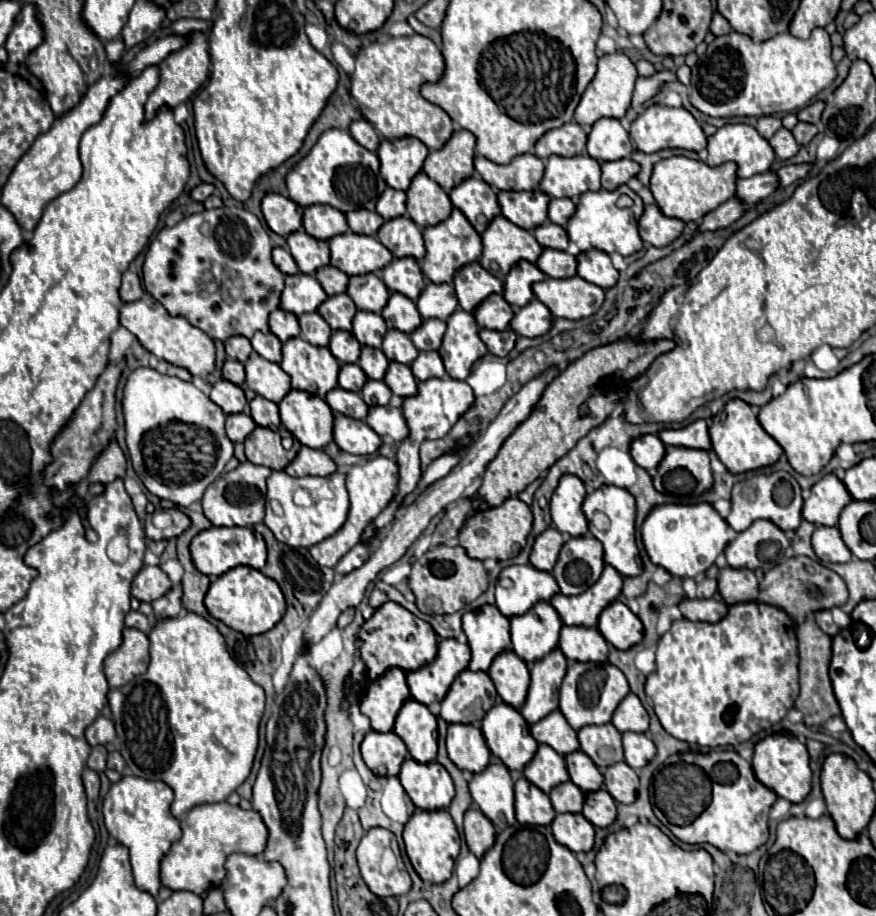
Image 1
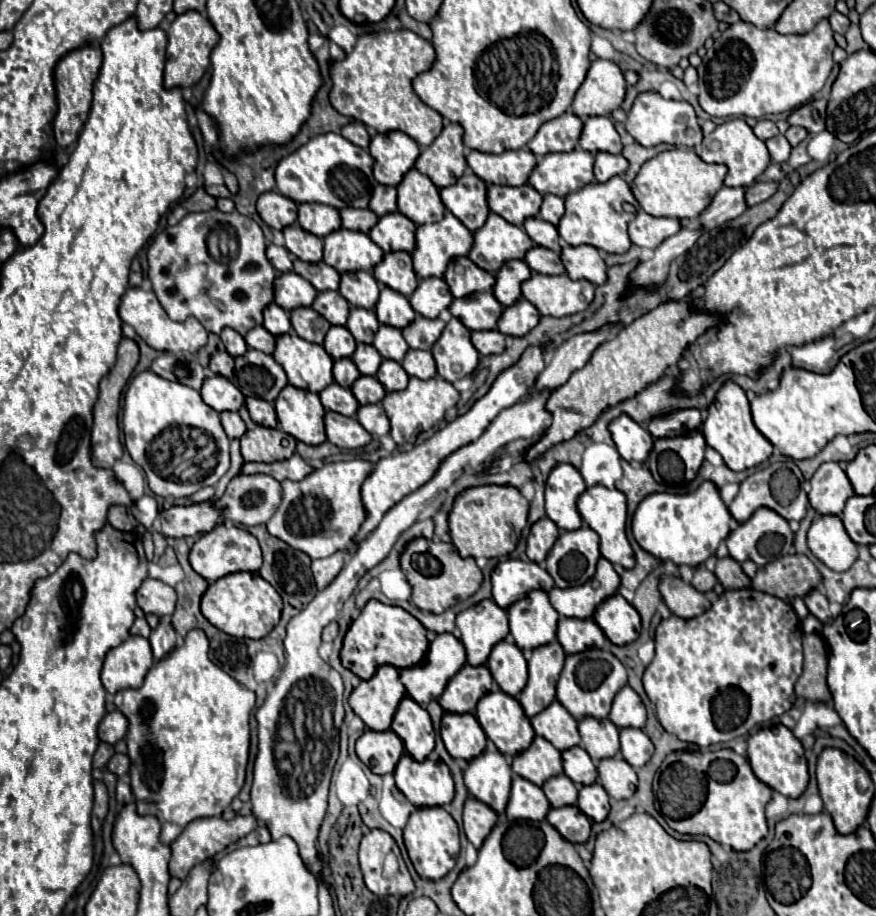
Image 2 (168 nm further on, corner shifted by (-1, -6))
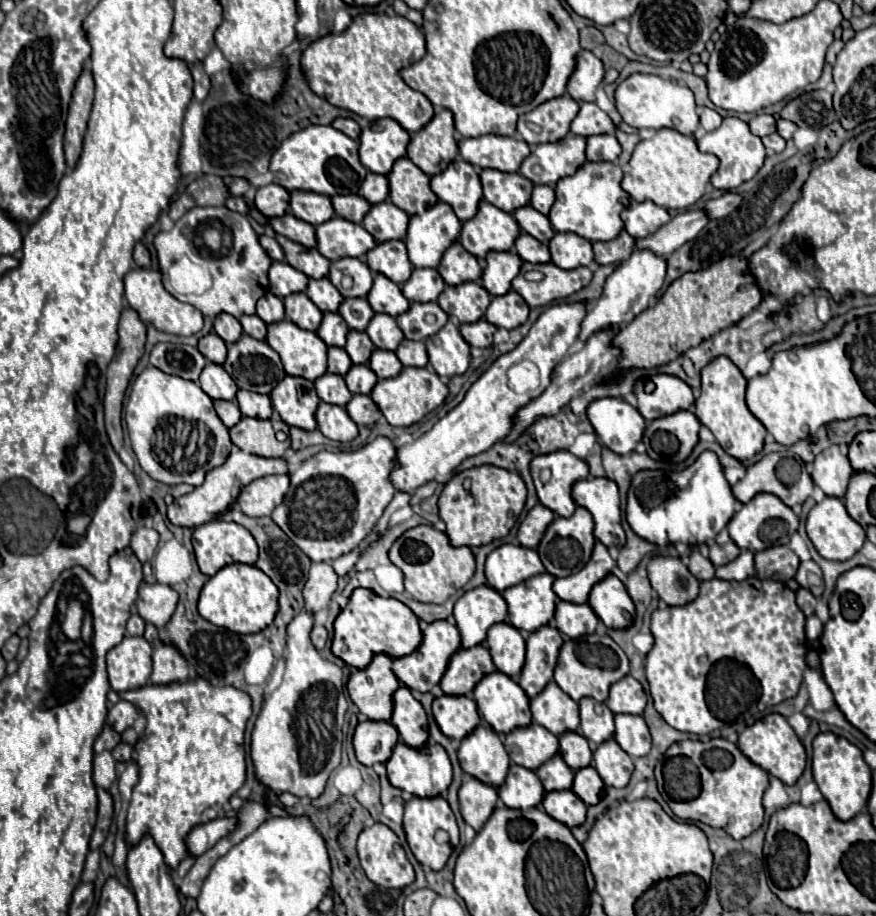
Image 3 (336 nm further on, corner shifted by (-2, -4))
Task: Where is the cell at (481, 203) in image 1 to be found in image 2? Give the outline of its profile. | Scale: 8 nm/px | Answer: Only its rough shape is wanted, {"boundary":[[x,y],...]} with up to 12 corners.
{"boundary":[[465,171],[439,189],[443,205],[477,231],[487,215],[487,187]]}

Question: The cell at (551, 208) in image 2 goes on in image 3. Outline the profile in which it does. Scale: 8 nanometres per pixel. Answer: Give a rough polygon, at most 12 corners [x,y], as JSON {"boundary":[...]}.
{"boundary":[[548,185],[534,187],[530,205],[548,215],[556,193]]}

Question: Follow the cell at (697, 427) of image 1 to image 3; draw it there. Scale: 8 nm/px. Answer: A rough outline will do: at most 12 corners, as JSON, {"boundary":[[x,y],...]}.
{"boundary":[[654,375],[646,393],[634,389],[638,411],[654,421],[694,407],[694,393],[682,379]]}

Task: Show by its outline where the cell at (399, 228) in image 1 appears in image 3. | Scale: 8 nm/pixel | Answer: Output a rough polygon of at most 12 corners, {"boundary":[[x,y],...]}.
{"boundary":[[372,205],[362,225],[378,243],[404,239],[410,215]]}

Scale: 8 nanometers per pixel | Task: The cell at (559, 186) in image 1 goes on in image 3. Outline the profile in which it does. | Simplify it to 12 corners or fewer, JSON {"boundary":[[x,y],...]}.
{"boundary":[[568,133],[532,147],[520,175],[556,185],[586,161],[586,139]]}

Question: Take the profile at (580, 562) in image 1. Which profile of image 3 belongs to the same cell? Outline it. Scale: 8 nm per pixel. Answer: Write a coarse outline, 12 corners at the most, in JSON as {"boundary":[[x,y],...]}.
{"boundary":[[584,507],[556,517],[536,547],[546,571],[568,577],[594,551]]}

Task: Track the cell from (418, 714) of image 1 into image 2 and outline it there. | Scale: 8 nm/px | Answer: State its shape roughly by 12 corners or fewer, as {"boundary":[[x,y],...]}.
{"boundary":[[403,697],[391,729],[407,753],[427,759],[435,747],[429,713]]}

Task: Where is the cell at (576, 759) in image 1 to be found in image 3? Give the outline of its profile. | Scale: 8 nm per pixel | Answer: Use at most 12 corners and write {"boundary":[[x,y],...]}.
{"boundary":[[580,733],[560,737],[560,757],[574,771],[592,765]]}

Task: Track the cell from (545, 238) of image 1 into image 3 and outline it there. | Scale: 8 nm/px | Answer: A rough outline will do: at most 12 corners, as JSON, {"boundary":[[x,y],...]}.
{"boundary":[[530,205],[514,211],[522,231],[548,243],[554,229]]}

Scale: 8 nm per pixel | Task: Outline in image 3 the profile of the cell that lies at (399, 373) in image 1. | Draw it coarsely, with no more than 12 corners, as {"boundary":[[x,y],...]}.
{"boundary":[[374,349],[368,365],[378,379],[396,377],[402,363],[392,351]]}

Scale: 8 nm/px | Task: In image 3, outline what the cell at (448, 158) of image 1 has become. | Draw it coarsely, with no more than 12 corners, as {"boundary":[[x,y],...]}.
{"boundary":[[436,113],[406,155],[428,177],[458,155],[454,115]]}

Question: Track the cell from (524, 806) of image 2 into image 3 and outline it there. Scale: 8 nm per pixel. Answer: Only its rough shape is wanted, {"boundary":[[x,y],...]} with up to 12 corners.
{"boundary":[[516,763],[498,787],[510,809],[532,809],[544,799],[536,773]]}

